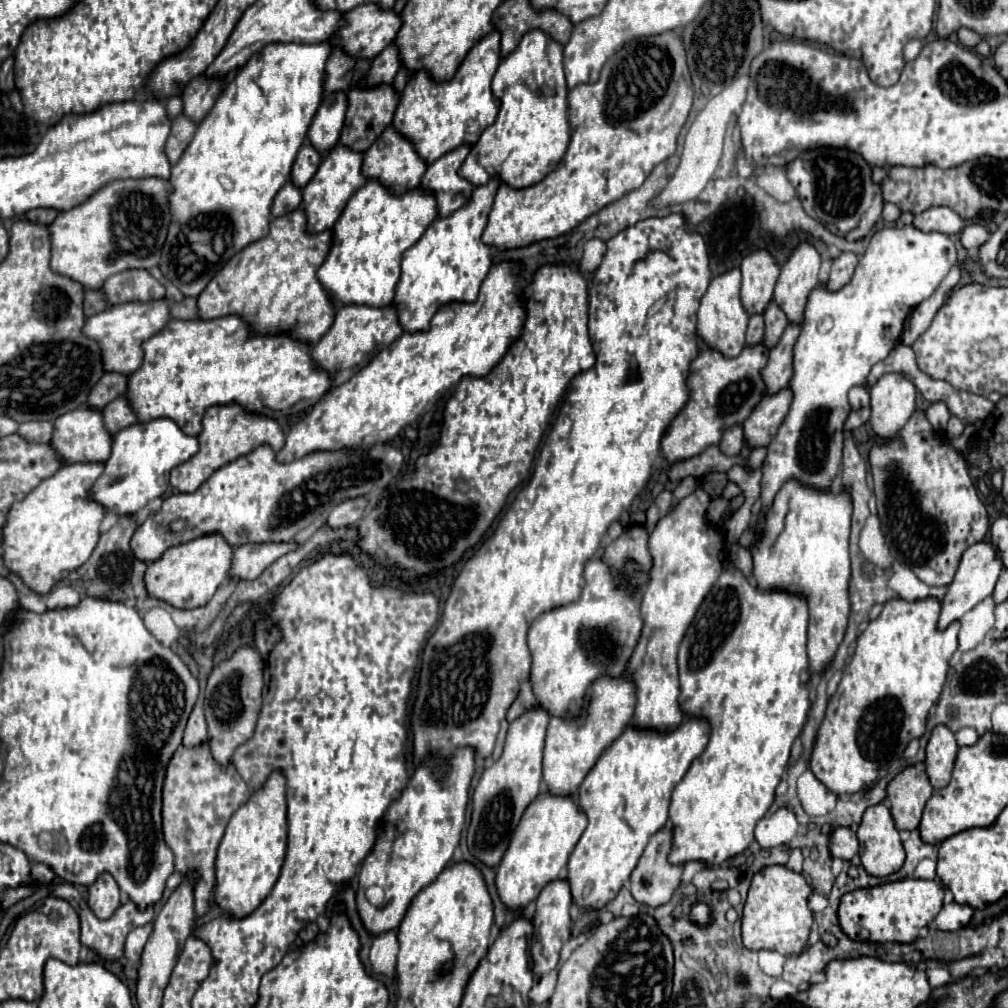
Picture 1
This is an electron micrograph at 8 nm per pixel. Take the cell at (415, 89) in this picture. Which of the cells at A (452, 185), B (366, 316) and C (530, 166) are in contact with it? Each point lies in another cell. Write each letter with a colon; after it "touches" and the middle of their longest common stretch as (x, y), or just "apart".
A: touches (448, 152)
B: apart
C: touches (497, 105)

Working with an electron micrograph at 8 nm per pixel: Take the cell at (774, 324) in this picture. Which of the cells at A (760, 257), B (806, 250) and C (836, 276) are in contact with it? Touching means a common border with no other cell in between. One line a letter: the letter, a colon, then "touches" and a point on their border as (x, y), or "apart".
A: touches (766, 306)
B: touches (781, 310)
C: apart

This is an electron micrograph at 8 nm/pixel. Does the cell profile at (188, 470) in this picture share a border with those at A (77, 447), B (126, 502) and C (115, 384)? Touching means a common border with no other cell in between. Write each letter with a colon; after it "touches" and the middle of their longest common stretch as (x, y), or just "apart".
A: apart
B: touches (183, 462)
C: apart

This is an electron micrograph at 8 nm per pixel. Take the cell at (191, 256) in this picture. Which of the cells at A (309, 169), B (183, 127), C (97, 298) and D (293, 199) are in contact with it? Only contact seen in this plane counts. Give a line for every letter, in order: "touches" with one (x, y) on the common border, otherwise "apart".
A: touches (295, 159)
B: touches (186, 146)
C: apart
D: touches (274, 198)

